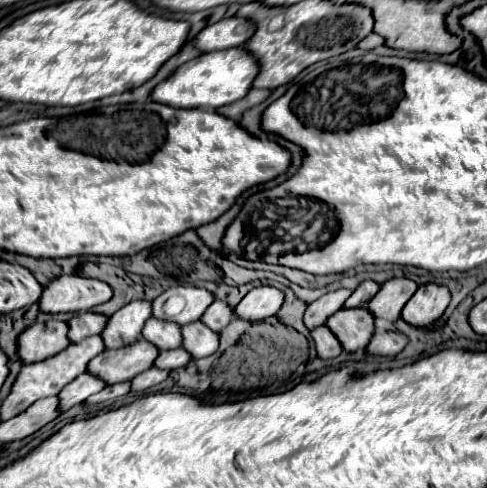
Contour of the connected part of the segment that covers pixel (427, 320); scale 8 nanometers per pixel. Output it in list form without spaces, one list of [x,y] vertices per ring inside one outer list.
[[[423,284],[405,304],[401,316],[413,326],[431,326],[451,302],[451,292],[443,284]]]

